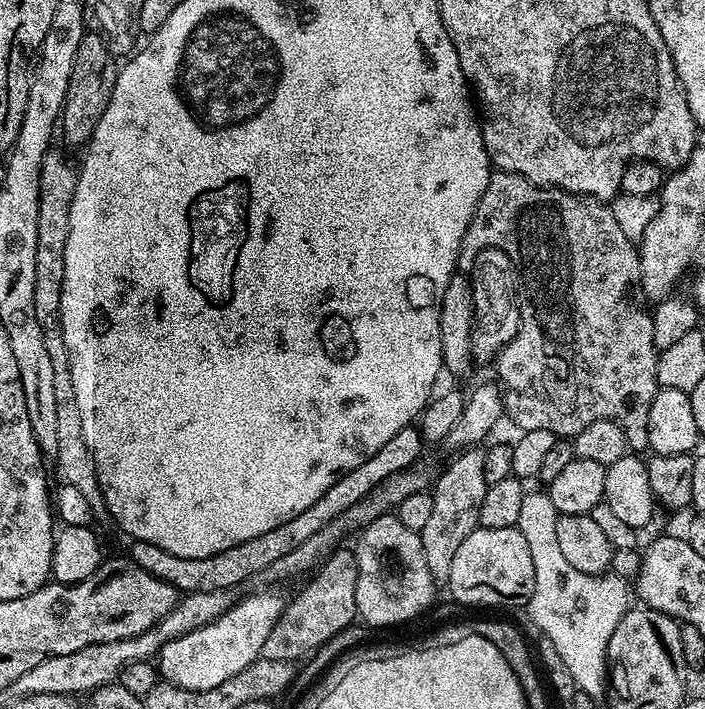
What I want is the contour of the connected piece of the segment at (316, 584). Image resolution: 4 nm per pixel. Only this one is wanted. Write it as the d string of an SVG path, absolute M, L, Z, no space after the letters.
M337 547L311 573L312 581L293 600L285 603L278 622L274 622L266 642L262 642L260 655L263 659L303 661L357 619L358 562L355 551L351 547L344 547Z

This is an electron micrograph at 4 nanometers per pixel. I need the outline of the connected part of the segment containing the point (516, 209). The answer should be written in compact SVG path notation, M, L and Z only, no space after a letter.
M493 171L490 182L482 194L482 198L476 207L474 218L462 238L460 247L459 267L471 270L476 261L476 255L487 248L502 250L512 260L518 273L518 284L522 289L522 296L528 299L528 308L521 315L518 334L514 334L507 346L499 352L494 361L496 372L500 375L499 387L504 397L504 415L510 421L517 424L520 432L530 430L550 430L558 438L571 438L577 436L586 426L590 426L599 420L606 420L617 424L624 432L624 440L628 443L633 453L640 454L648 448L648 415L650 414L650 402L654 402L658 385L656 382L656 358L658 350L654 346L654 322L651 311L645 310L635 316L632 308L628 305L628 291L637 287L640 278L640 253L637 245L622 229L614 218L611 207L599 200L585 199L576 196L573 192L563 192L561 188L541 188L539 184L530 182L513 172Z

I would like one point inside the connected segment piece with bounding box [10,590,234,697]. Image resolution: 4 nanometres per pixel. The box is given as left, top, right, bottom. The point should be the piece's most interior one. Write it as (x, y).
(86, 670)

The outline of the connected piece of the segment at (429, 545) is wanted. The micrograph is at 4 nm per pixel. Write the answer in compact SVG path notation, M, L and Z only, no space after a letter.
M464 450L457 456L460 457L437 480L435 477L434 487L431 489L434 510L426 521L426 526L420 531L426 566L430 566L430 574L438 582L447 581L454 554L458 554L458 546L462 546L462 542L466 542L466 538L478 527L482 498L486 498L488 489L484 477L484 452Z

